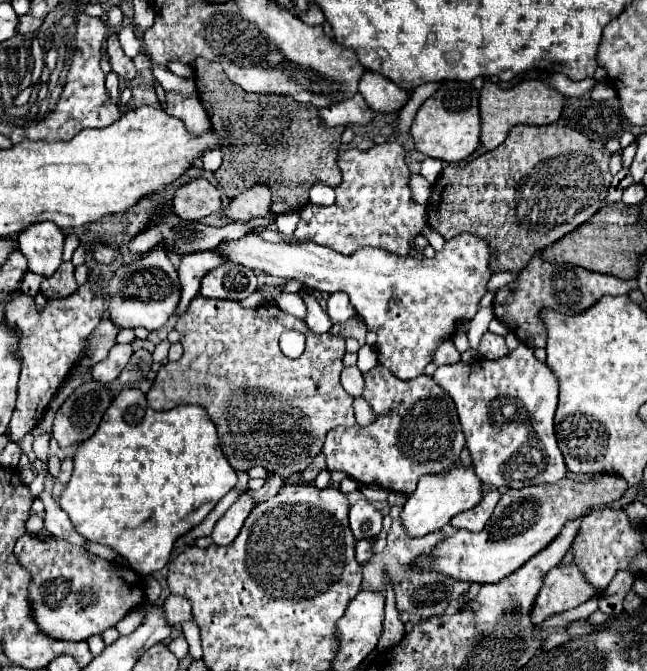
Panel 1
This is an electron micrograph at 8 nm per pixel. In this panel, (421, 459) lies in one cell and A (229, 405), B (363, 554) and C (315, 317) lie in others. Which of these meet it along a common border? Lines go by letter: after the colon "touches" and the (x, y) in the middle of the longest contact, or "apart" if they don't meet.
A: touches (333, 428)
B: apart
C: apart

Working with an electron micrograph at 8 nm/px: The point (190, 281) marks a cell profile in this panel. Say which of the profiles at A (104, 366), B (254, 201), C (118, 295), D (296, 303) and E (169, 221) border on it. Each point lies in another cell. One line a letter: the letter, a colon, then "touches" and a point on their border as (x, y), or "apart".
A: apart
B: apart
C: touches (179, 291)
D: apart
E: touches (197, 251)

